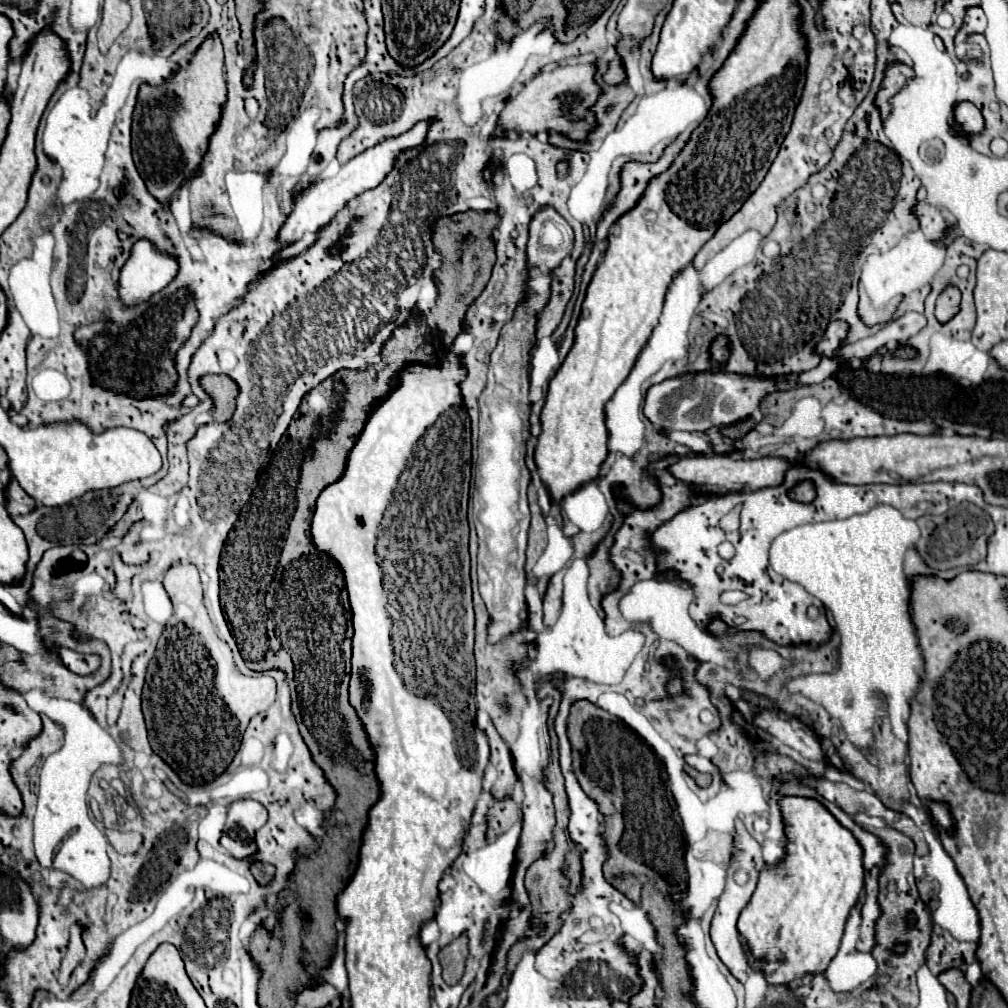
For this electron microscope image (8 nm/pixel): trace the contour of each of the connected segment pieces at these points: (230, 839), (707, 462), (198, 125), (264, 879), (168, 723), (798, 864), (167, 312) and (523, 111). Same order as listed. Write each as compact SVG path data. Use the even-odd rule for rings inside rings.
M246 799L246 801L232 803L228 809L224 835L220 839L222 847L228 849L236 859L256 855L258 847L254 843L254 831L262 827L266 819L268 813L258 801Z
M686 455L678 463L670 467L672 475L680 481L694 483L702 489L714 489L716 493L726 493L722 489L728 489L730 493L738 491L756 491L772 485L780 485L784 481L786 471L792 467L792 463L784 457L762 457L762 459L742 459L738 455Z
M216 37L206 39L198 49L198 53L192 57L190 65L186 69L178 69L170 79L170 83L166 83L164 87L142 85L138 95L138 105L134 111L134 123L132 123L132 153L148 193L156 197L156 201L160 201L162 205L170 205L172 195L180 189L184 181L200 175L202 157L208 151L210 135L216 131L222 119L224 103L226 103L224 53L222 53L222 43Z
M252 861L252 875L256 877L258 885L270 885L270 881L276 875L276 867L262 861Z
M180 563L168 569L164 575L164 587L174 603L174 613L166 623L162 639L158 641L156 657L148 667L142 693L142 711L154 751L180 773L184 783L202 785L218 777L230 765L240 747L248 721L274 703L276 681L268 675L246 677L238 671L230 649L216 637L214 625L204 605L204 591L198 579L198 569L194 565Z
M792 797L782 801L782 809L786 815L786 821L790 825L790 845L788 845L788 857L780 865L780 869L766 867L760 875L758 887L748 903L748 907L742 911L738 919L738 929L742 937L748 939L748 945L756 957L780 957L784 955L786 963L776 961L756 961L754 969L764 969L768 981L772 985L786 985L794 979L802 979L808 973L822 973L832 957L836 955L840 947L840 939L844 935L846 921L850 917L852 907L856 905L860 891L864 889L864 867L862 867L862 847L854 839L854 835L842 827L830 811L820 805L816 799L804 799L804 797Z
M178 289L174 297L164 297L150 305L144 317L134 319L120 335L108 333L110 321L98 321L76 329L74 339L78 345L88 347L90 375L102 389L110 389L118 395L130 395L134 399L162 397L178 383L176 353L190 337L198 317L192 293L188 289Z
M580 63L580 65L558 65L552 71L536 75L498 115L494 137L508 137L510 131L522 133L560 133L576 143L584 143L592 129L596 129L596 115L592 107L596 105L602 85L596 81L596 63Z

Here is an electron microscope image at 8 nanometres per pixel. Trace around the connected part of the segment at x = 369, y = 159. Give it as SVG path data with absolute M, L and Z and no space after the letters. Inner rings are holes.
M418 121L410 131L406 131L406 133L402 133L402 135L398 135L398 137L384 139L382 143L378 143L378 145L366 149L364 153L356 155L356 157L350 159L348 163L341 165L336 159L333 160L320 174L320 181L314 181L314 183L300 195L300 199L296 199L292 215L288 217L288 221L284 223L284 227L280 229L280 239L286 241L286 243L294 243L294 241L302 239L304 233L316 231L316 229L320 229L320 227L326 227L326 225L332 221L332 217L334 217L340 209L344 209L344 205L346 205L352 197L356 197L356 195L360 195L360 193L364 193L364 191L374 189L376 185L380 185L380 183L384 181L384 177L394 169L396 159L398 159L402 153L424 145L424 143L426 143L426 137L428 137L428 129L430 129L430 123L428 123L428 121Z

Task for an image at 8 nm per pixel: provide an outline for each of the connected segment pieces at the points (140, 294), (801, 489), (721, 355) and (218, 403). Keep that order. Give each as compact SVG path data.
M146 239L136 241L132 255L120 271L120 295L126 305L148 301L152 293L164 289L178 273L172 257L158 253Z
M802 483L802 485L798 485L794 491L792 491L792 497L794 499L798 499L798 501L812 501L812 497L814 497L814 485L812 483Z
M718 337L712 343L712 359L720 361L720 363L728 361L728 339L726 337Z
M206 375L202 377L204 389L214 401L214 419L228 421L232 419L232 409L236 409L238 385L228 375Z

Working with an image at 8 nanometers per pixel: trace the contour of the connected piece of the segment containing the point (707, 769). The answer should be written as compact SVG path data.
M686 755L686 763L702 773L720 773L720 769L710 759L700 757L700 755Z

